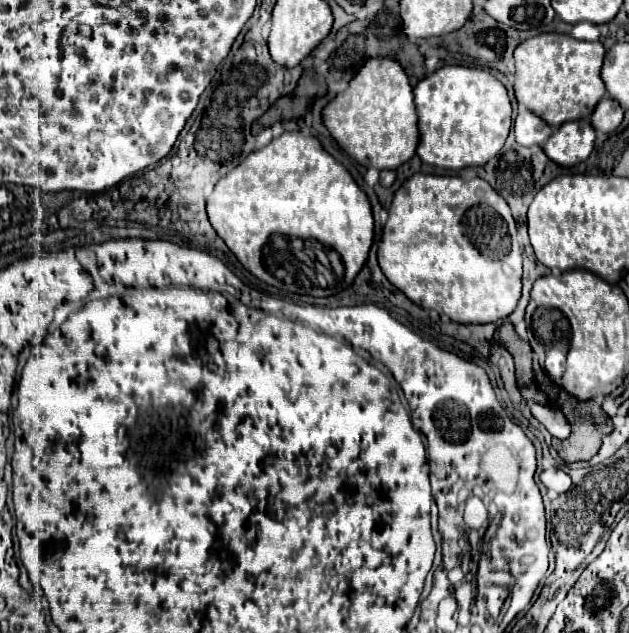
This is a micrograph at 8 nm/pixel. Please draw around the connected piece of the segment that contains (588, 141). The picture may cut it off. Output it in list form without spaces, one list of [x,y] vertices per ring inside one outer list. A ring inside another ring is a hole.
[[[590,120],[564,122],[560,130],[546,140],[544,152],[560,166],[574,166],[590,156],[594,150],[594,140],[596,132]]]

